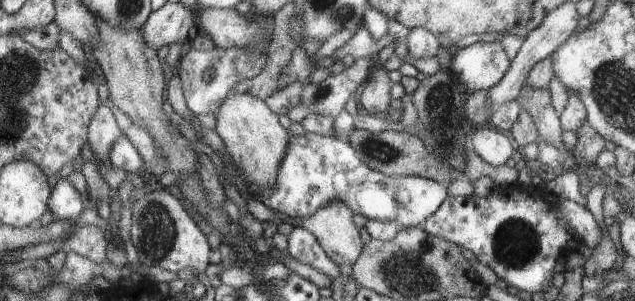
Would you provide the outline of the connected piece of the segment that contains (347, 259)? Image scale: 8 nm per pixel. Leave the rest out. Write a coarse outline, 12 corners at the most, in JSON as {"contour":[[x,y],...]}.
{"contour":[[331,201],[300,225],[329,261],[352,267],[363,251],[361,229],[345,203]]}

